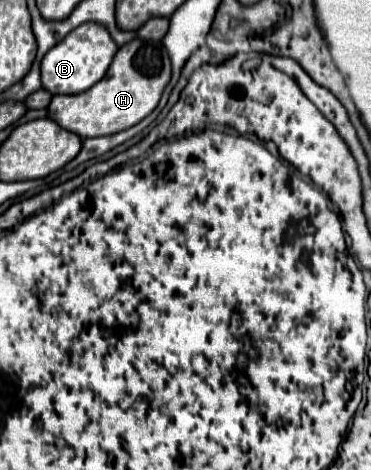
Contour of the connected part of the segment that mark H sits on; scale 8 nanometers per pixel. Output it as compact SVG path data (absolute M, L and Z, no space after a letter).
M133 39L119 47L105 77L91 89L77 95L55 95L47 107L47 117L81 139L113 135L145 119L157 107L169 79L171 65L165 47L159 41Z

